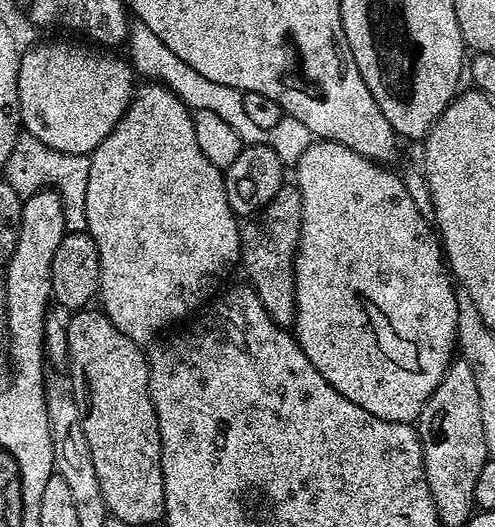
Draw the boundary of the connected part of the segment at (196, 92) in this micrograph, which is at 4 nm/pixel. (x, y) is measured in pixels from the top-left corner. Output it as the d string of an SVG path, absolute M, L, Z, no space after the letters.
M139 21L131 24L126 40L127 47L130 62L139 76L163 83L193 112L218 113L218 117L222 117L222 121L226 121L226 125L230 125L230 129L234 129L234 133L238 133L241 144L266 145L270 149L274 149L274 153L278 153L278 157L285 165L294 165L300 160L302 153L306 153L306 149L310 149L310 145L314 142L310 129L306 129L306 125L302 125L302 121L294 121L294 117L289 115L285 115L282 121L278 121L278 125L274 125L274 129L261 129L259 125L253 123L242 105L243 91L234 89L230 85L218 85L218 81L210 81L207 77L202 77L202 73L190 69L190 65L186 65L186 61L182 61L182 57L178 57L172 50L166 49L166 45L162 45L162 41L158 41L158 37L154 37L154 33L150 33L150 29L146 29L146 25L142 25Z

